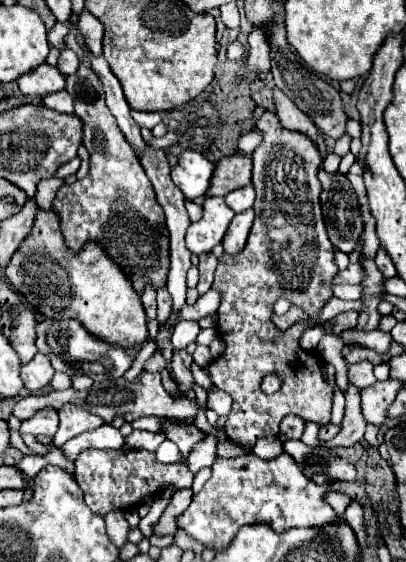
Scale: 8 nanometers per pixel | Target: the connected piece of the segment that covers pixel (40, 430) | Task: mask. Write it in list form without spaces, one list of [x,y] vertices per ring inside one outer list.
[[[45,408],[41,412],[37,412],[33,418],[21,422],[21,428],[19,432],[21,434],[31,434],[31,436],[55,436],[57,432],[57,426],[59,426],[59,420],[57,420],[57,412],[53,408]]]

